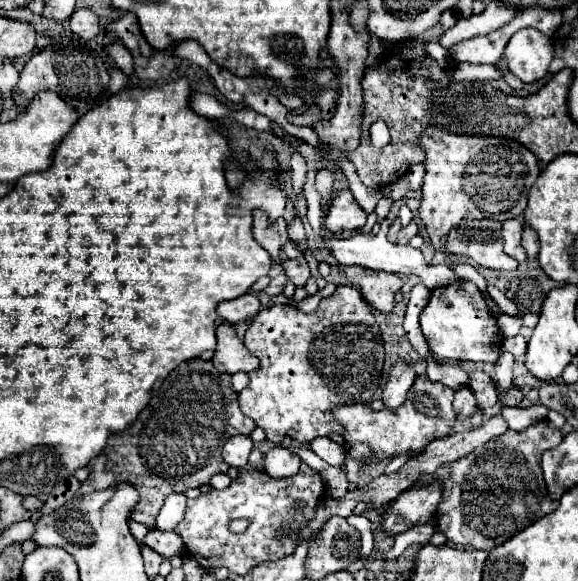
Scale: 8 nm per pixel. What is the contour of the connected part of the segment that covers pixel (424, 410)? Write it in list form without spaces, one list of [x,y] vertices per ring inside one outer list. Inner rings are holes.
[[[426,374],[418,376],[402,406],[396,410],[384,408],[374,412],[368,404],[354,404],[344,408],[334,408],[332,418],[344,428],[344,454],[362,464],[377,464],[386,458],[395,458],[396,454],[404,454],[408,450],[422,450],[430,444],[430,440],[444,438],[450,434],[456,416],[452,408],[454,392],[444,384],[432,382]]]

